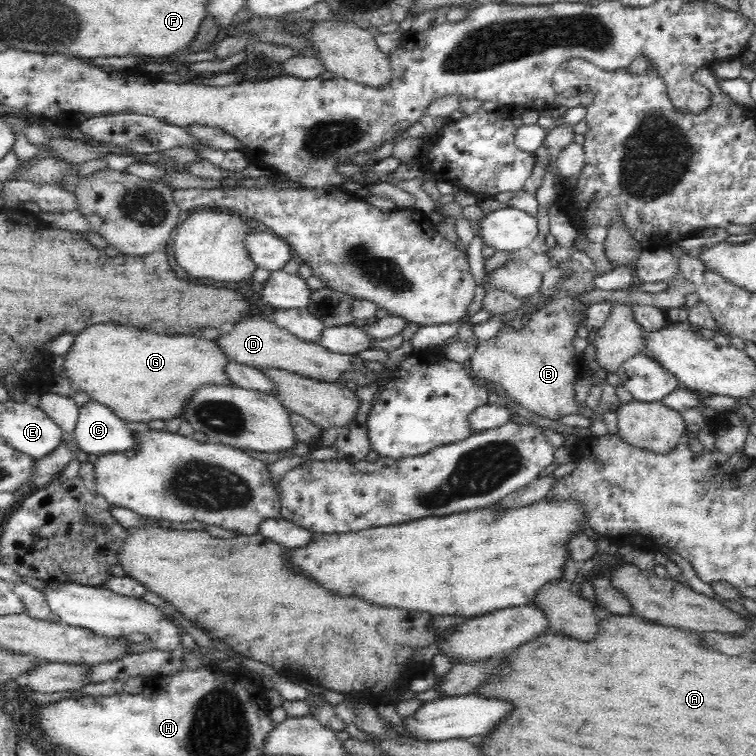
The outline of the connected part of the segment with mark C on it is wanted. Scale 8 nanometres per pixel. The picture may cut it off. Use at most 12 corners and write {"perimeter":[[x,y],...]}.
{"perimeter":[[108,406],[77,408],[72,435],[90,457],[125,452],[132,430]]}

